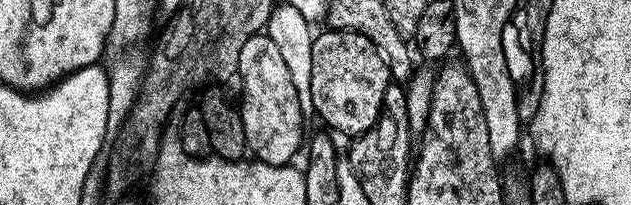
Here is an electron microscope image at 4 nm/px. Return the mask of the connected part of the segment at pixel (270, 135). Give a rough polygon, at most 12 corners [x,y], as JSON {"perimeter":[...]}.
{"perimeter":[[265,33],[240,49],[249,154],[287,166],[304,116],[288,65]]}

